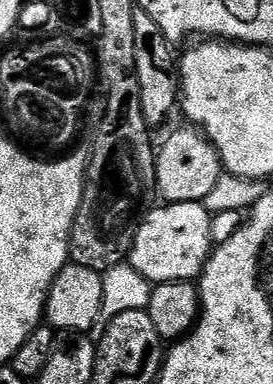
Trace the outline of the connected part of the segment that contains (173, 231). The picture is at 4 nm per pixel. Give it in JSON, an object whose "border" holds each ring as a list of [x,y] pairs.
{"border":[[[200,202],[165,203],[163,207],[156,209],[153,207],[141,220],[130,253],[132,268],[138,270],[138,274],[142,274],[156,286],[195,281],[214,251],[213,213],[207,212]]]}

